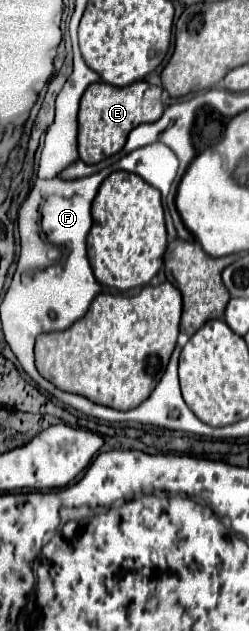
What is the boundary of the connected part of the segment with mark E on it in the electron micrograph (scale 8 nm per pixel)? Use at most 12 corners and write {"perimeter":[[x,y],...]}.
{"perimeter":[[92,83],[78,111],[88,165],[162,117],[162,87]]}

